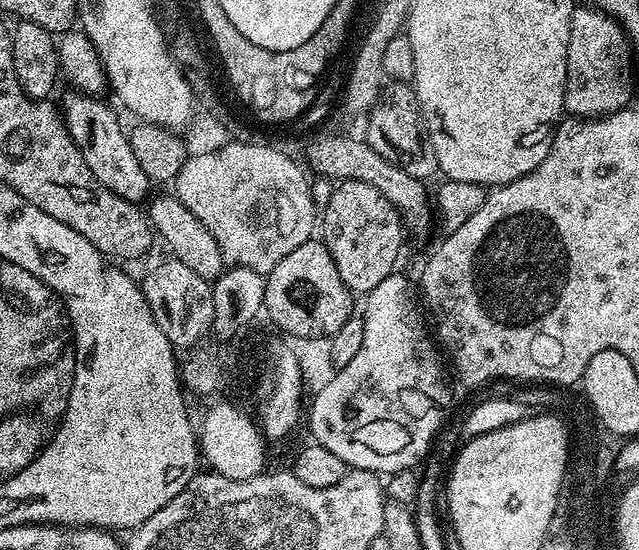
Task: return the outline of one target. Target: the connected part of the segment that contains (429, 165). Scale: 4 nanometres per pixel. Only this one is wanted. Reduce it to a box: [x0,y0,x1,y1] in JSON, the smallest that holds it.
[363,82,438,181]

